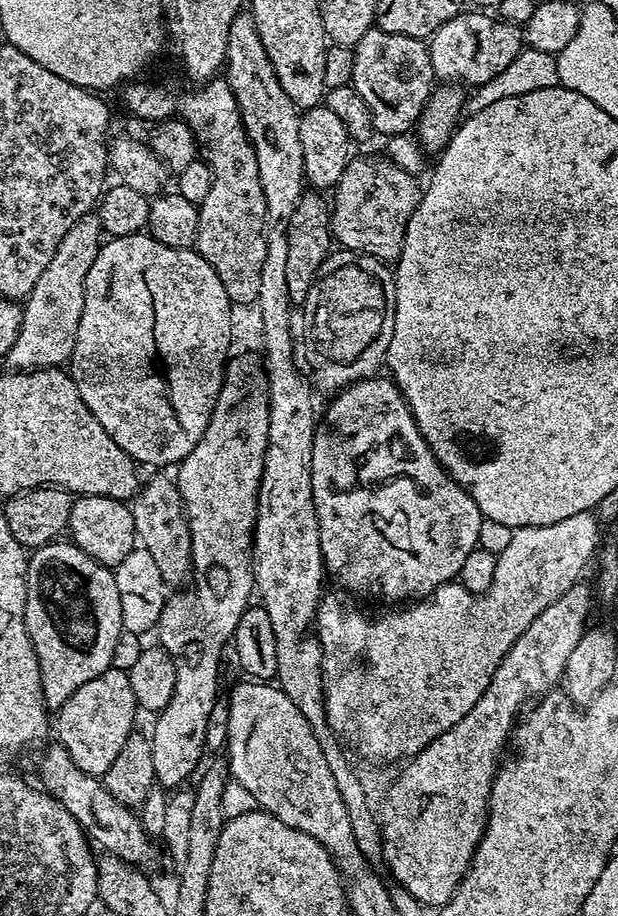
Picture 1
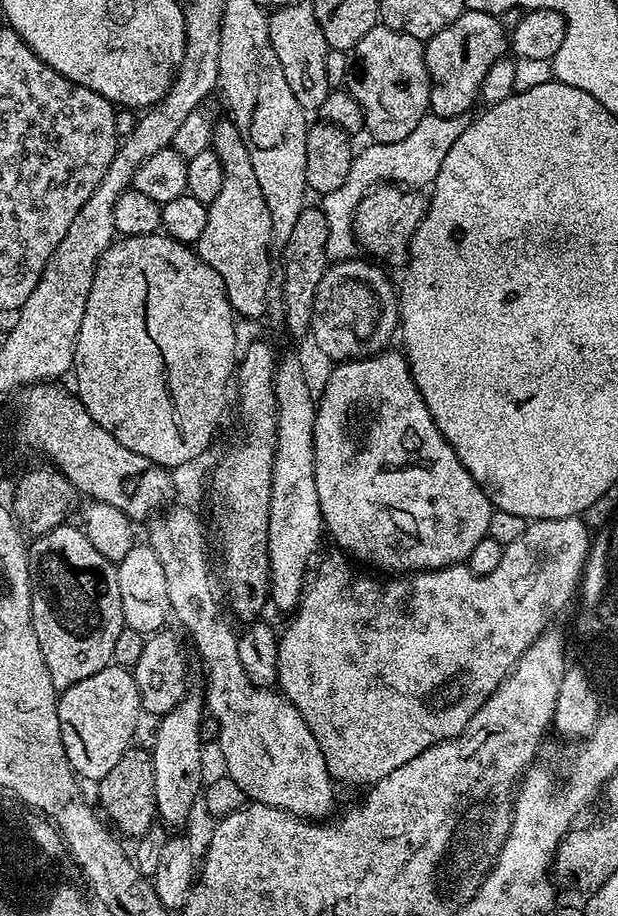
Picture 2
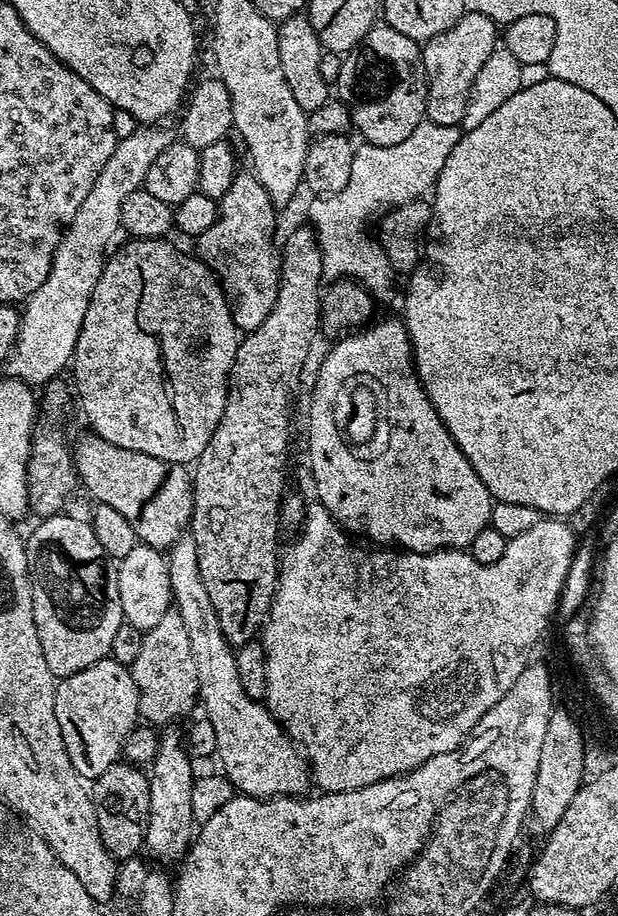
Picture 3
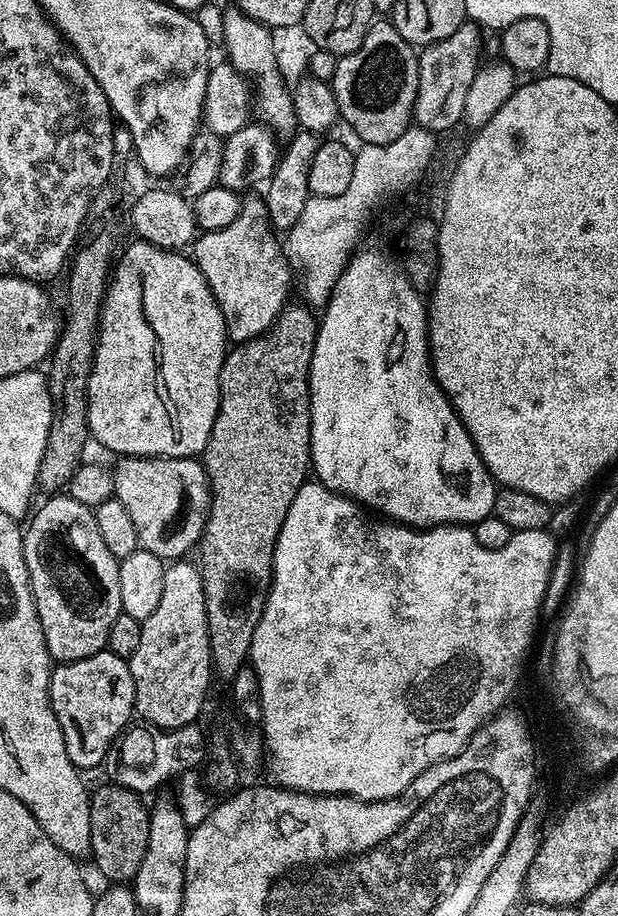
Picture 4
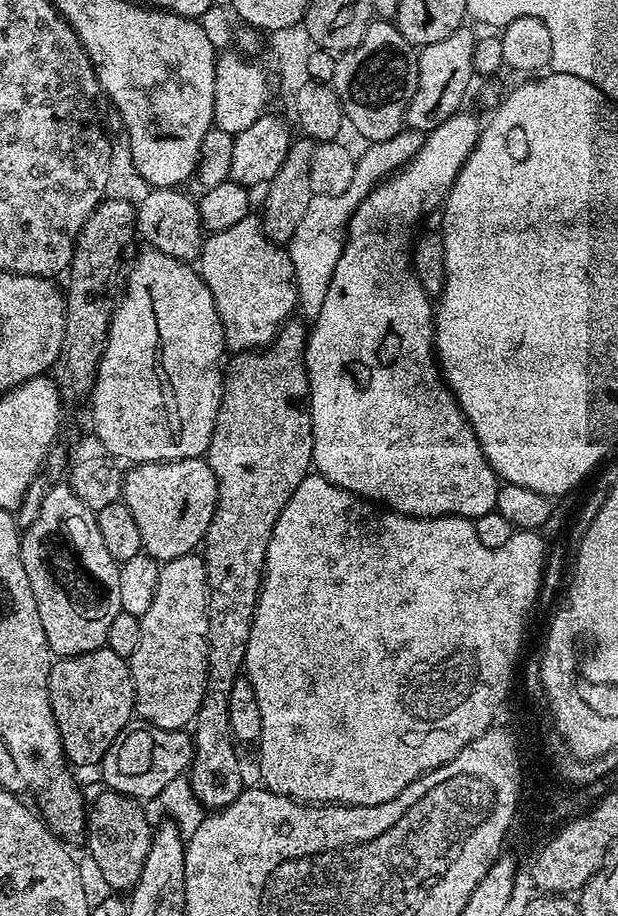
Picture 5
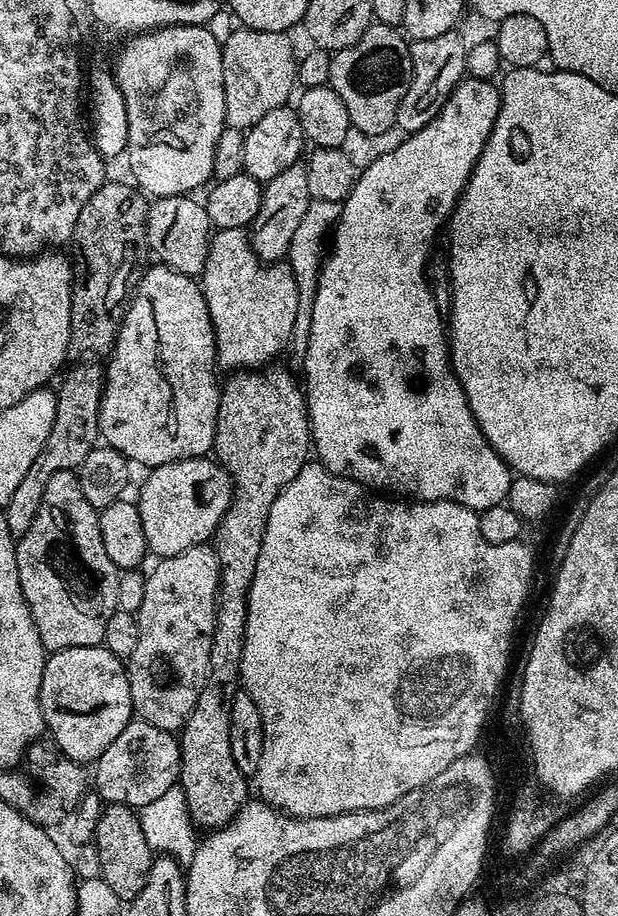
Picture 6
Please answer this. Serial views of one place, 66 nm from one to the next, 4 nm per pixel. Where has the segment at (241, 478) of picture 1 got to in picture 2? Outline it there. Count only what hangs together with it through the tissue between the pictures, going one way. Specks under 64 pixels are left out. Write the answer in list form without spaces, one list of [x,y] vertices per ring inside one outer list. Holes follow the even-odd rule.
[[[189,694],[174,706],[174,710],[159,717],[156,737],[150,743],[154,762],[154,798],[159,823],[176,830],[187,825],[192,808],[198,802],[204,780],[204,749],[206,743],[201,728],[206,717],[206,701],[203,695]]]

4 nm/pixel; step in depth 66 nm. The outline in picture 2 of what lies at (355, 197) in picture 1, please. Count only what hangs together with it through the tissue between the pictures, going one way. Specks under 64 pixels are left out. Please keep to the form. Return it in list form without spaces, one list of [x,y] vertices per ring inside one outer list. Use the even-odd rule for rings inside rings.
[[[382,183],[373,187],[367,195],[361,198],[355,210],[355,220],[352,232],[356,236],[356,243],[364,248],[373,261],[387,266],[389,269],[403,269],[408,262],[408,251],[412,245],[414,234],[428,213],[428,200],[420,197],[416,190],[409,190],[395,183]]]

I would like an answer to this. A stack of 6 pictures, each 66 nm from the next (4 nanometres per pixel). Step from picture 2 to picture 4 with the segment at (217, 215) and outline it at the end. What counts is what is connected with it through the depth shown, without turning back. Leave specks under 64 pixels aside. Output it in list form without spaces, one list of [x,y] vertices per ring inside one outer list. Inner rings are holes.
[[[245,195],[236,217],[222,230],[200,232],[190,248],[191,259],[202,270],[226,322],[229,341],[243,342],[261,336],[286,307],[290,265],[268,216],[263,199]]]

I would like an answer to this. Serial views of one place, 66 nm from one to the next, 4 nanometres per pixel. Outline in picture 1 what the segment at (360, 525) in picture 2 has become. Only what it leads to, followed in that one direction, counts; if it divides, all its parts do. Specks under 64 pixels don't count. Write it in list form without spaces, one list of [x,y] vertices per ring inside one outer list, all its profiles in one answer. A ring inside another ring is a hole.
[[[384,374],[370,376],[366,380],[354,382],[349,388],[340,389],[331,397],[331,400],[332,405],[329,406],[325,416],[323,413],[322,423],[316,429],[313,442],[313,498],[317,508],[321,554],[327,575],[337,576],[341,584],[339,587],[345,593],[357,592],[360,596],[381,596],[384,600],[400,600],[396,602],[415,602],[429,596],[444,584],[453,583],[459,577],[462,566],[466,563],[466,557],[479,545],[479,527],[482,526],[485,518],[480,513],[474,498],[436,459],[432,447],[420,433],[420,428],[412,417],[412,411],[404,393],[401,392],[395,380]]]

